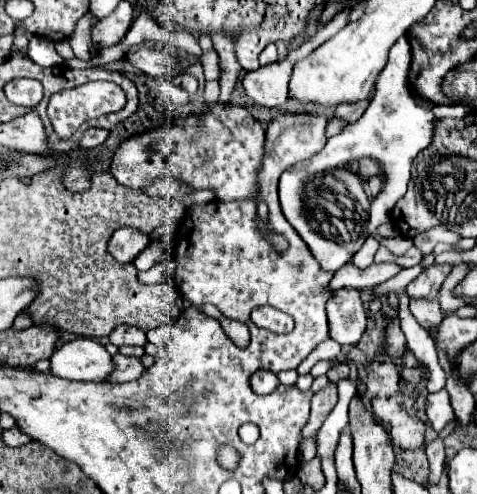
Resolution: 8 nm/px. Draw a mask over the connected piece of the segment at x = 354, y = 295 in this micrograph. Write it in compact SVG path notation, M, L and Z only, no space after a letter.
M341 288L327 300L329 334L341 346L357 344L367 326L361 294L355 288Z

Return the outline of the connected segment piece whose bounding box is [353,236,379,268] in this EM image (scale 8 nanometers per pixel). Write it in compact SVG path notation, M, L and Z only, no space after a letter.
M367 236L365 244L363 244L363 246L357 250L357 254L353 256L355 264L357 264L359 268L367 268L369 264L373 264L373 256L375 256L377 248L379 248L379 242L375 240L375 236Z

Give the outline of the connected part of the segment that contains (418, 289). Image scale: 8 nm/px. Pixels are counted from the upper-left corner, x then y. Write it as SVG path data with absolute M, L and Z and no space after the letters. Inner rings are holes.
M433 264L427 270L423 270L411 284L407 284L409 298L437 298L439 286L447 278L447 274L453 270L451 264Z

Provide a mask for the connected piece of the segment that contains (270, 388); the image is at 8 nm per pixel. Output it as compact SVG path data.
M257 370L251 376L251 388L255 394L271 394L279 388L279 378L273 372L267 370Z

